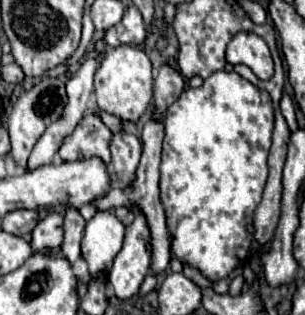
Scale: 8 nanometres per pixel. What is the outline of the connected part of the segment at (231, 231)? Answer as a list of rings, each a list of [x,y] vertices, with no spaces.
[[[217,71],[203,81],[205,85],[185,89],[167,109],[165,139],[161,153],[161,203],[167,215],[167,229],[173,235],[171,251],[183,263],[197,267],[209,281],[227,279],[245,259],[253,237],[245,225],[251,221],[267,183],[267,153],[271,147],[273,107],[267,91],[251,85],[239,73]]]

